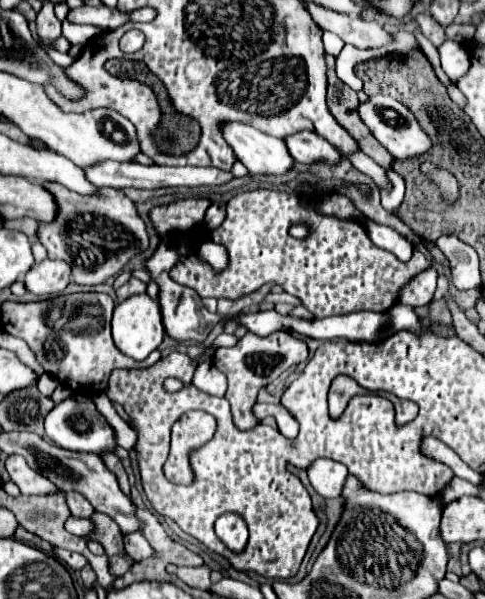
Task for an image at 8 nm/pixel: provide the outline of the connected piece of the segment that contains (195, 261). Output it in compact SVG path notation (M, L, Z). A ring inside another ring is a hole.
M253 189L235 195L227 205L227 219L217 229L209 231L201 225L191 233L171 233L169 243L179 253L179 261L169 271L169 277L179 285L195 289L199 297L235 301L251 295L265 283L275 283L299 297L313 317L355 311L387 313L399 301L399 293L407 282L433 265L419 249L403 263L393 253L375 247L361 223L321 215L317 209L305 207L299 195L275 189ZM297 221L311 225L313 233L309 239L293 239L289 235L289 227ZM199 237L227 249L229 263L221 273L213 273L211 265L199 255L195 245Z

